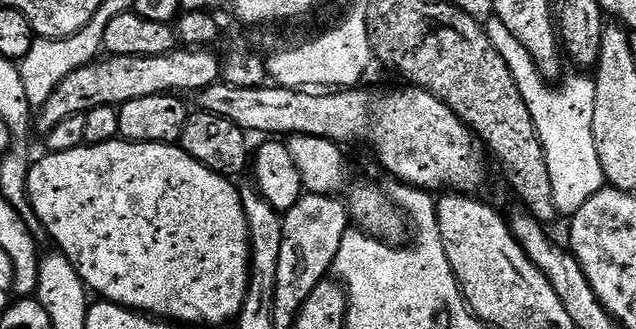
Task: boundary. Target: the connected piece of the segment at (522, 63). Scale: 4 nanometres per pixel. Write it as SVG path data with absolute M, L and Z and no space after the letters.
M491 17L485 20L484 26L486 36L492 41L496 53L500 53L500 57L504 57L504 61L508 65L508 69L528 105L528 113L532 113L532 121L538 130L538 140L542 143L542 148L548 161L548 173L552 177L552 197L559 216L573 217L580 209L580 205L584 205L584 201L588 201L596 192L602 190L606 183L604 173L600 169L600 157L596 153L596 141L592 133L592 117L594 116L594 106L596 105L594 79L590 77L585 79L582 76L585 74L574 73L578 75L564 80L562 87L549 87L546 84L549 82L539 73L538 66L535 65L533 57L528 53L528 49L524 49L524 45L520 45L520 41L516 41L516 37L512 37L512 33L508 33L508 29L504 29L504 25L500 20L496 17Z

